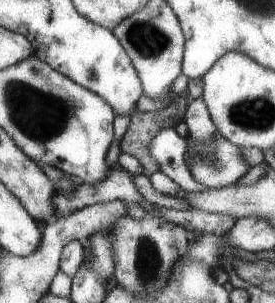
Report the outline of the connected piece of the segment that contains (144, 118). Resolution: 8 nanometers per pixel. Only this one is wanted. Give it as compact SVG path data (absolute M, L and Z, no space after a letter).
M187 95L173 98L169 105L154 112L133 112L125 135L120 139L122 153L133 155L143 167L142 174L149 177L160 170L149 151L149 144L165 128L173 128L182 114L189 109L191 99Z

